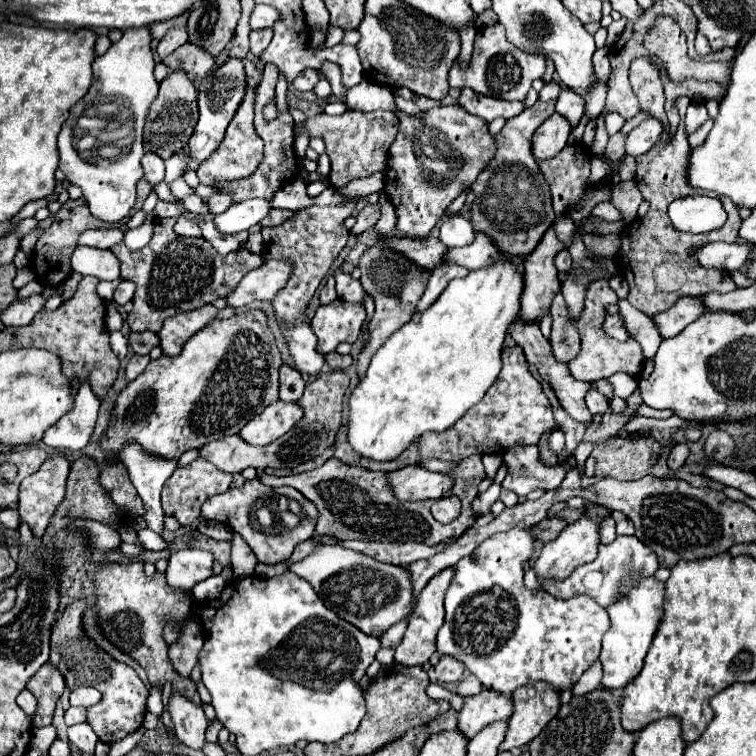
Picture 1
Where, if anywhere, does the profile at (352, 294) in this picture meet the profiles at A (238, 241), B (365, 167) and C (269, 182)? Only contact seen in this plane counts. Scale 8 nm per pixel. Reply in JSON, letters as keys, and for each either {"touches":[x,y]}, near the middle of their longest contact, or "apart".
{"A":"apart","B":"apart","C":"apart"}

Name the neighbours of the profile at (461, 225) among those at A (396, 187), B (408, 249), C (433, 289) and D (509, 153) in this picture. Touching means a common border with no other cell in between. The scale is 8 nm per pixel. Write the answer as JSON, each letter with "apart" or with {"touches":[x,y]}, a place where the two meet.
{"A":{"touches":[439,223]},"B":{"touches":[441,240]},"C":"apart","D":{"touches":[472,224]}}

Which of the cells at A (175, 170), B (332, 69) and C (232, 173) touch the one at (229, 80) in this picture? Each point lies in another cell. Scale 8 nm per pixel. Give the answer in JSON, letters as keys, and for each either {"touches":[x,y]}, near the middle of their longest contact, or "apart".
{"A":{"touches":[188,157]},"B":"apart","C":{"touches":[225,129]}}

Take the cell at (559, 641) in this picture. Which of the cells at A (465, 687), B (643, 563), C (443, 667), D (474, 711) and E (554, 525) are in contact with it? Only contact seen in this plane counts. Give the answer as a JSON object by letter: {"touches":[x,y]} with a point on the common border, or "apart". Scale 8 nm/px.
{"A":{"touches":[478,679]},"B":{"touches":[575,596]},"C":{"touches":[456,659]},"D":{"touches":[497,692]},"E":{"touches":[532,534]}}

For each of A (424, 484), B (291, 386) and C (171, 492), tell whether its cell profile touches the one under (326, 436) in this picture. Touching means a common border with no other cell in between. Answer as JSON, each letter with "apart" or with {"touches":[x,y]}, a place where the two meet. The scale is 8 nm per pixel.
{"A":"apart","B":{"touches":[301,393]},"C":{"touches":[215,465]}}

